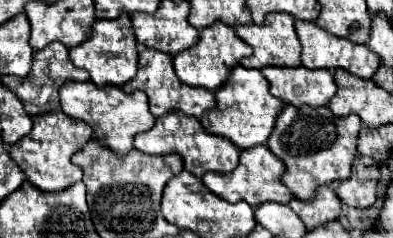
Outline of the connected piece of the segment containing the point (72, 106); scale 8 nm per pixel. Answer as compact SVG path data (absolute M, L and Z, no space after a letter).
M69 81L61 87L59 95L61 95L61 111L69 115L73 121L87 123L95 133L93 139L111 151L125 149L125 155L127 155L133 149L133 137L137 133L149 131L155 125L155 119L151 119L153 115L149 113L147 95L143 95L141 91L123 93L119 87L99 89L91 81L85 81L85 83Z

